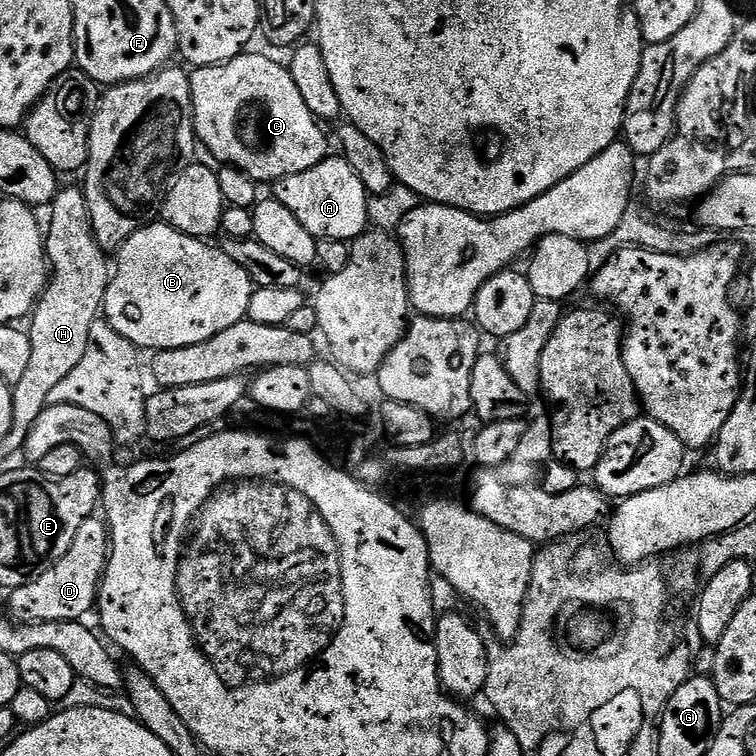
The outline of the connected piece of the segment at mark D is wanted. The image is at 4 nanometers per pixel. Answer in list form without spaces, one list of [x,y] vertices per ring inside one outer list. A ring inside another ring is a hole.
[[[93,518],[82,522],[82,530],[74,538],[74,546],[66,550],[66,555],[58,558],[46,574],[42,574],[34,582],[30,582],[21,588],[11,589],[12,596],[6,601],[6,607],[13,617],[21,624],[39,624],[41,620],[46,622],[66,622],[67,620],[85,619],[88,611],[97,607],[100,598],[100,588],[104,582],[104,572],[108,569],[108,555],[110,553],[110,531],[103,519]]]

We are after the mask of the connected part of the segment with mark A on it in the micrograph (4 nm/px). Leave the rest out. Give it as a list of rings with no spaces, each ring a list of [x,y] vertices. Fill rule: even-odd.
[[[332,154],[328,159],[318,162],[318,166],[310,166],[310,170],[302,170],[302,174],[290,174],[286,178],[275,181],[274,198],[310,230],[317,240],[358,239],[362,233],[369,231],[368,191],[362,186],[362,178],[354,174],[354,166],[346,162],[343,155]]]

